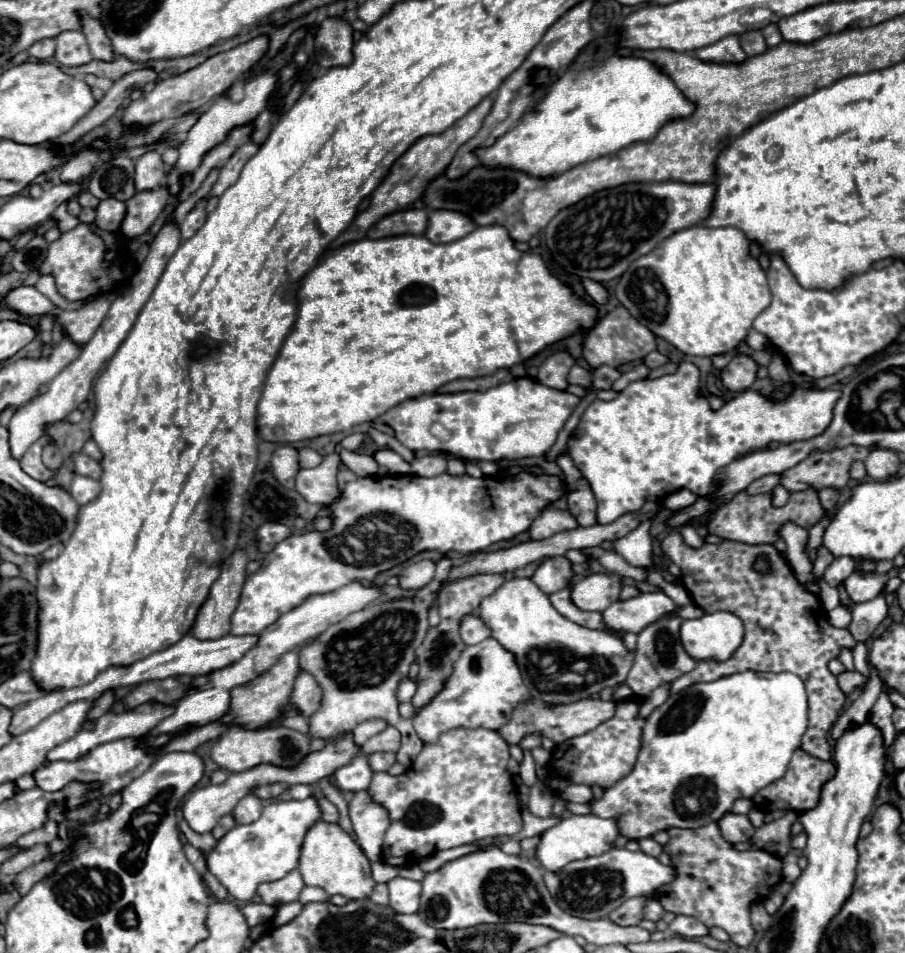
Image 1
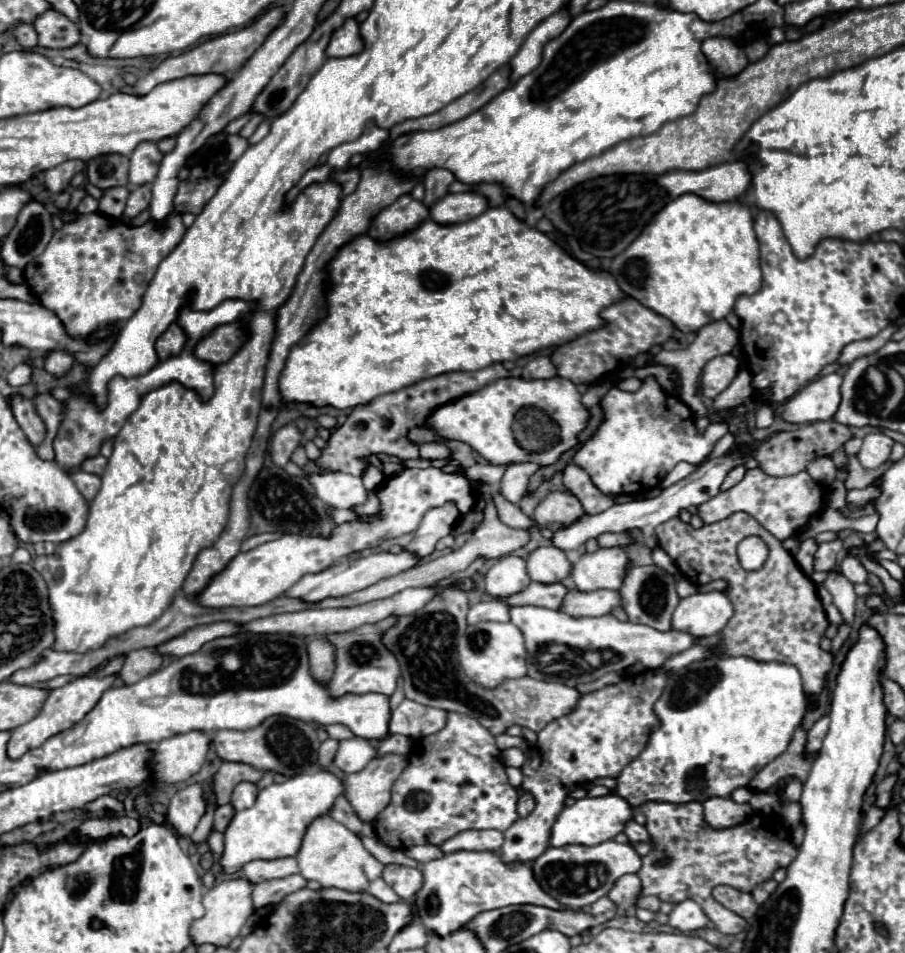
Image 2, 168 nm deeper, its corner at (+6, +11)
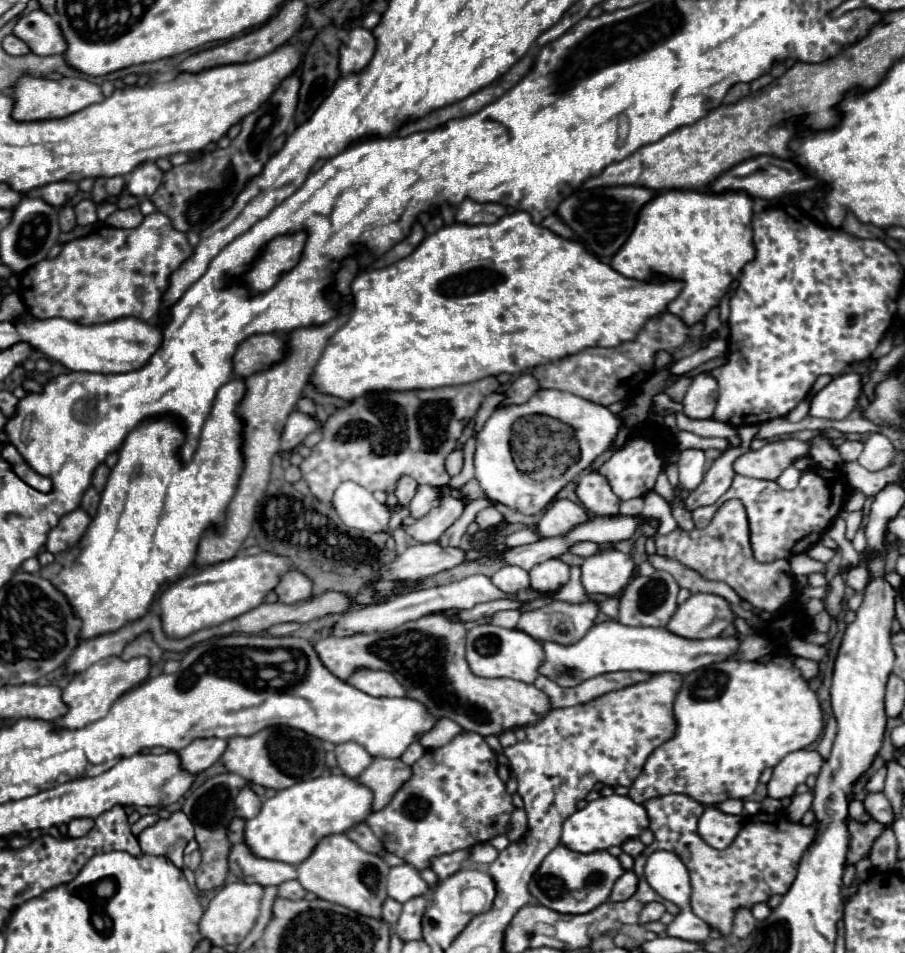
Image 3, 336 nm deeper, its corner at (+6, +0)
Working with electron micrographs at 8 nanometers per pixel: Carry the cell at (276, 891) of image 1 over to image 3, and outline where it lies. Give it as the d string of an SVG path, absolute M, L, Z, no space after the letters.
M235 844L229 850L229 872L233 872L239 880L259 886L279 886L287 880L297 878L297 868L293 864L261 860L245 848L245 844Z

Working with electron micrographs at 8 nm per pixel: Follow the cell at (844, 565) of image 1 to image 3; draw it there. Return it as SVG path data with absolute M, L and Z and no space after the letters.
M797 554L789 562L791 562L791 572L795 576L809 576L809 574L815 574L815 572L819 572L819 574L827 572L827 566L823 562L811 560L807 554Z

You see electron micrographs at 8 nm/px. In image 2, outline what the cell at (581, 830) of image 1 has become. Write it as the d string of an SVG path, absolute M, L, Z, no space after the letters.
M609 793L603 797L583 797L583 799L577 799L575 803L567 805L559 813L559 817L553 825L549 845L551 847L563 847L563 845L571 845L571 843L599 845L599 843L609 841L615 835L619 835L625 829L625 821L631 821L631 819L633 819L633 807L617 793Z

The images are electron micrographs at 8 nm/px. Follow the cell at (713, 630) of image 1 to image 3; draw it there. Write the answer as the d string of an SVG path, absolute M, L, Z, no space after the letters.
M693 594L679 604L667 630L683 638L717 638L733 618L735 614L725 598L715 594Z

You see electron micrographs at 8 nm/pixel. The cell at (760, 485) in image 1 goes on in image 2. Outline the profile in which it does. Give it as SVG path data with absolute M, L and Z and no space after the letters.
M737 465L737 467L733 467L733 469L729 471L729 477L725 477L725 481L723 481L721 489L725 491L725 489L729 489L729 487L737 485L737 483L743 479L743 475L745 475L745 467L743 467L743 465Z

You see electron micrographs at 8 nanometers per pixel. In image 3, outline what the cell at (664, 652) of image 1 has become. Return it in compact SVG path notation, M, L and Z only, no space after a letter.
M655 570L655 574L649 578L635 576L619 596L619 622L625 626L665 628L677 610L677 592L679 584L669 572Z

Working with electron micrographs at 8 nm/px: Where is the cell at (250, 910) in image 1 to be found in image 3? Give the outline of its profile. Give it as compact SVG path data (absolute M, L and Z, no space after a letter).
M289 880L289 882L277 886L277 896L287 898L287 900L301 900L301 898L305 898L305 890L297 880Z

